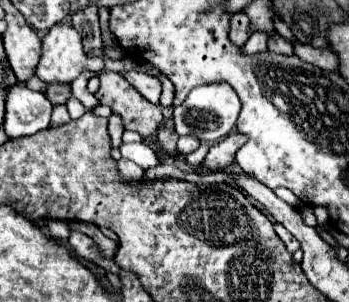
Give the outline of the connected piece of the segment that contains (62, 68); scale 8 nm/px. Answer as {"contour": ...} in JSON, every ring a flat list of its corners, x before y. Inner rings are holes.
{"contour":[[55,25,43,39,35,75,45,83,71,83,83,69,99,73,103,61,91,61,81,45,81,35,71,25]]}

